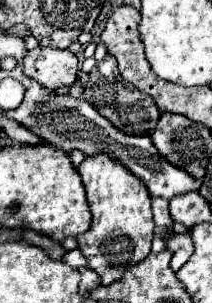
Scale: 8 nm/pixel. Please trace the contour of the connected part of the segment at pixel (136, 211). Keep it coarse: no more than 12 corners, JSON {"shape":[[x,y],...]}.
{"shape":[[109,154],[77,172],[93,214],[77,236],[111,284],[151,252],[147,186]]}

